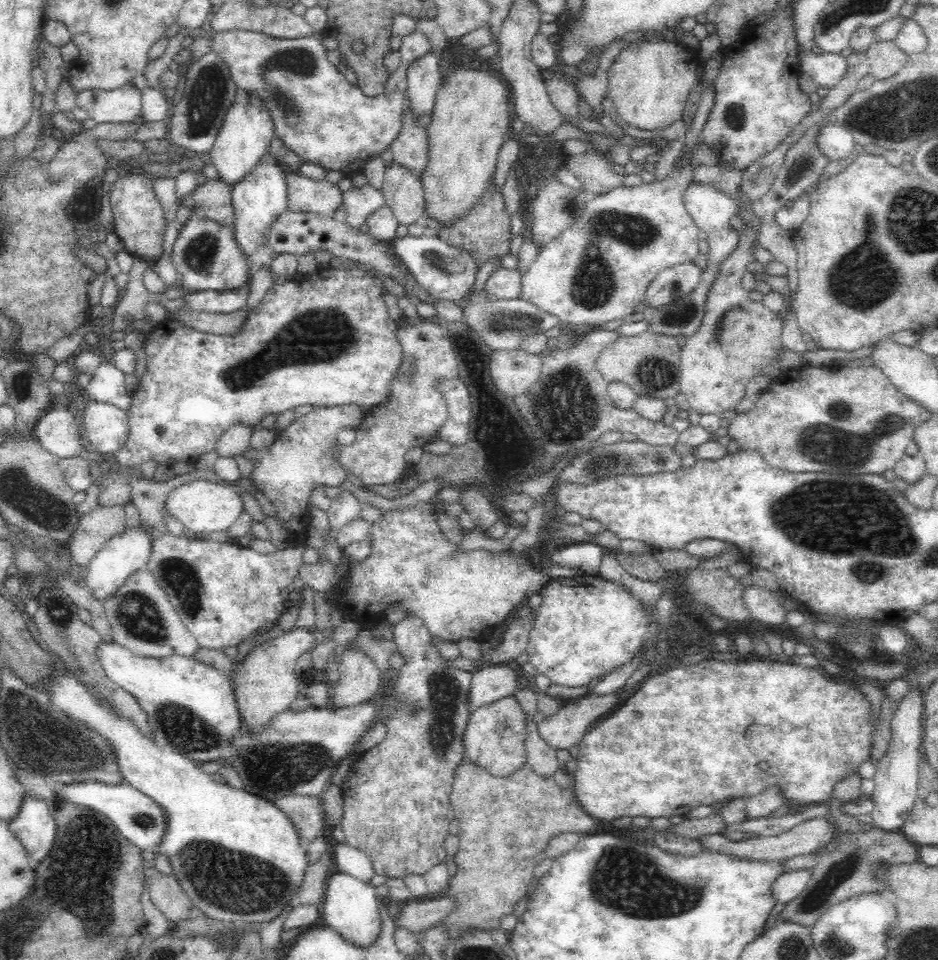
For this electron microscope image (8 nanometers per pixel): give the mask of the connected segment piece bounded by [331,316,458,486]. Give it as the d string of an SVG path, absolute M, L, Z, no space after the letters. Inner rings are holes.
M404 316L403 319L406 327L399 325L396 335L402 345L404 359L398 374L390 382L390 394L386 402L365 412L355 430L352 444L344 446L336 443L331 452L331 456L347 474L360 478L365 486L405 480L407 469L411 467L404 460L406 451L415 446L422 447L432 440L447 415L445 402L435 387L437 380L458 377L448 323L433 323L418 316ZM414 358L416 362L411 362Z

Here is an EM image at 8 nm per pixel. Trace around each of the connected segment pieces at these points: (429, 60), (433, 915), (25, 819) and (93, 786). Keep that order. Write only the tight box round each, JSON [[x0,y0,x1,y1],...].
[[406,50,441,118],[394,894,453,933],[8,794,56,862],[56,780,168,850]]

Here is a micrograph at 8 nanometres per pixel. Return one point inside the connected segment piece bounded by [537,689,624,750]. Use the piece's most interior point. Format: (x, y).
(565, 728)

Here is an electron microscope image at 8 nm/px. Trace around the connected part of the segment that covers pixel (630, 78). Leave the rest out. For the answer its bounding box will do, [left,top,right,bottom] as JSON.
[607,39,702,131]

